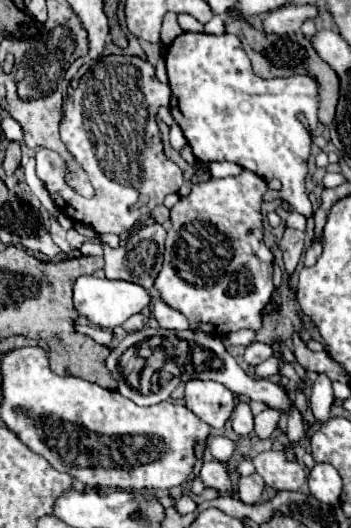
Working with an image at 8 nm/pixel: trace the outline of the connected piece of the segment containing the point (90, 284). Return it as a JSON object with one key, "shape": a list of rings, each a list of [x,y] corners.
{"shape":[[[80,276],[74,282],[74,308],[84,316],[92,326],[98,328],[116,328],[122,326],[130,316],[142,312],[150,304],[150,294],[138,286],[124,280],[108,280],[98,276]]]}

